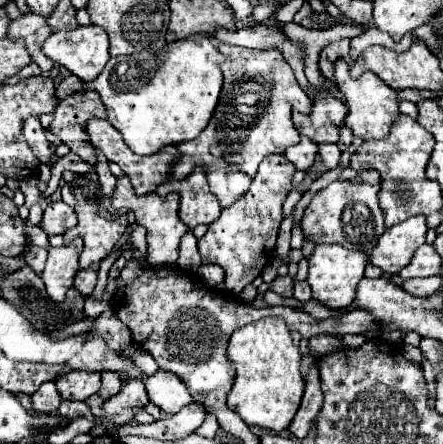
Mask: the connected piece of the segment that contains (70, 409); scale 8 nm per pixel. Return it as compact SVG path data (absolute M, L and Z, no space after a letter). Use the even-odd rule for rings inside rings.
M62 400L60 410L58 410L58 414L64 416L64 418L68 418L68 420L82 418L88 412L90 412L90 408L86 406L86 402L70 402L70 400Z

